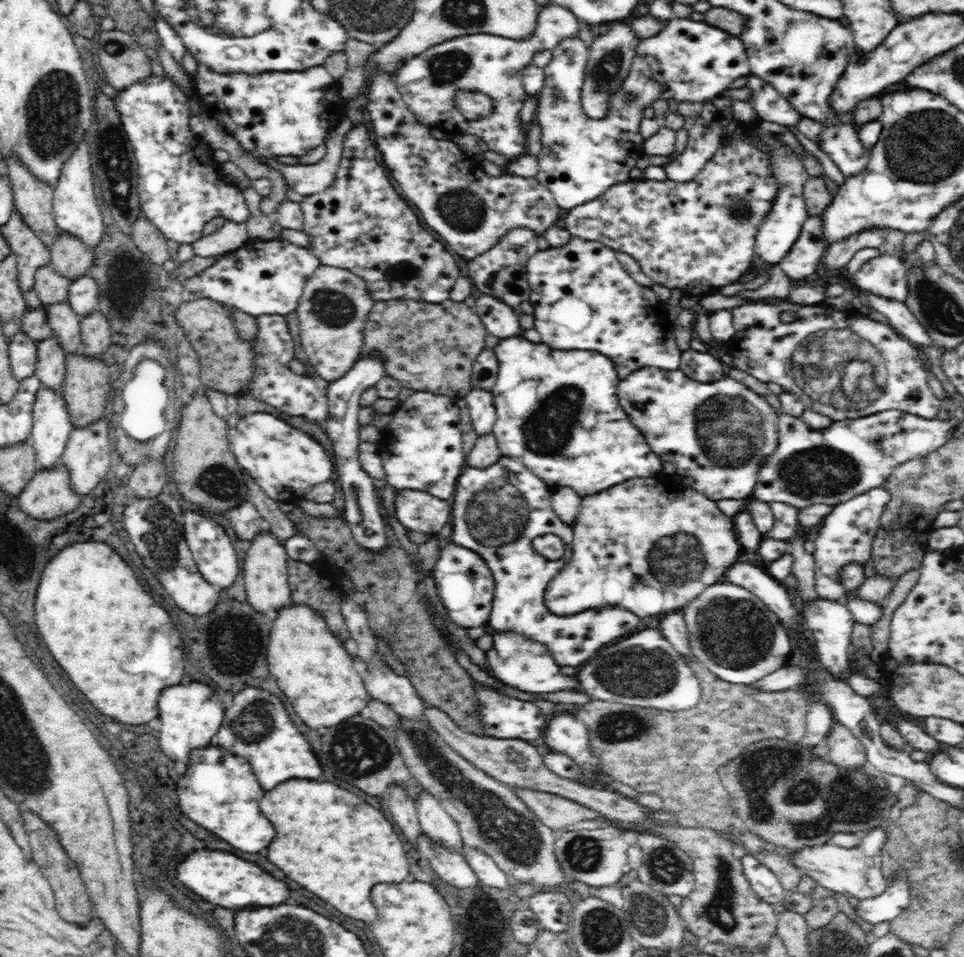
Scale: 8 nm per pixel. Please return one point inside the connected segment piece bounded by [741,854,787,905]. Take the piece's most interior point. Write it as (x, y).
(765, 883)

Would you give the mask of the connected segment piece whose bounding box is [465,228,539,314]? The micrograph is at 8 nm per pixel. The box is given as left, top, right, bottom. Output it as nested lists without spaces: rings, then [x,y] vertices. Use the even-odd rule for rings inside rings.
[[[514,228],[506,232],[488,252],[465,262],[468,266],[465,268],[465,275],[471,279],[476,290],[480,290],[483,294],[493,295],[494,298],[505,302],[520,314],[518,309],[520,304],[528,300],[530,296],[530,285],[526,279],[526,264],[528,259],[539,251],[538,237],[539,235],[529,228]]]

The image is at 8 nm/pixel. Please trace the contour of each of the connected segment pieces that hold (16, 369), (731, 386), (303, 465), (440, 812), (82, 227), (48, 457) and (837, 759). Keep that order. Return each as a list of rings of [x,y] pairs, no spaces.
[[[21,330],[16,332],[9,342],[9,356],[14,378],[24,380],[35,374],[37,341],[26,336]]]
[[[644,368],[635,370],[621,379],[617,388],[617,400],[626,410],[633,425],[642,430],[646,442],[654,454],[661,458],[664,471],[668,464],[676,467],[674,480],[704,493],[710,500],[749,499],[758,480],[758,470],[778,444],[778,413],[757,394],[732,377],[710,383],[688,378],[682,369],[664,370]]]
[[[255,412],[242,417],[229,430],[229,447],[239,466],[273,499],[288,495],[303,498],[313,486],[333,478],[334,467],[322,445],[271,413]]]
[[[422,790],[415,799],[415,808],[421,826],[421,832],[435,844],[441,844],[448,850],[463,854],[465,844],[461,838],[456,821],[429,791]]]
[[[78,144],[66,164],[62,166],[58,182],[53,187],[53,212],[56,224],[61,231],[80,238],[86,246],[94,249],[105,236],[105,226],[102,223],[102,212],[96,203],[94,191],[93,163],[90,162],[90,148],[86,144]]]
[[[54,387],[38,390],[33,406],[33,427],[28,440],[43,468],[60,464],[73,428],[66,401],[60,391]]]
[[[836,722],[827,734],[828,760],[841,768],[859,768],[867,762],[864,745],[849,728]]]

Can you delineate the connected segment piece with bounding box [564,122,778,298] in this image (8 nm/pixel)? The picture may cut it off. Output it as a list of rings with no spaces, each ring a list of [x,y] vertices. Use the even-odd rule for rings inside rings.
[[[742,122],[741,126],[746,135],[752,136],[719,146],[695,180],[676,182],[668,178],[663,181],[639,178],[620,182],[610,186],[594,201],[572,208],[564,218],[565,229],[571,236],[597,240],[615,251],[629,254],[656,284],[669,289],[680,288],[684,295],[701,298],[738,282],[745,272],[756,266],[754,238],[778,194],[778,180],[772,175],[768,153],[761,140],[764,132],[758,131],[756,122]]]

